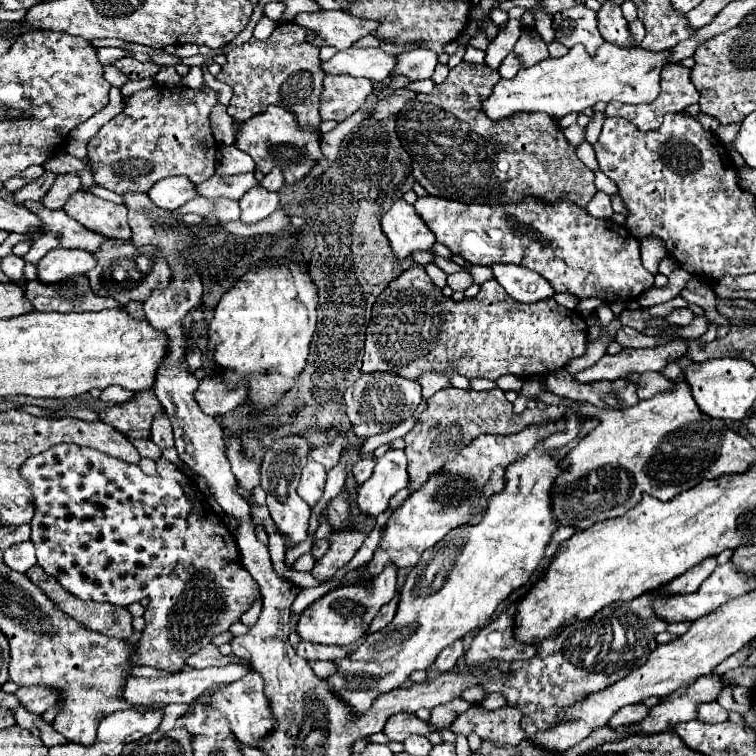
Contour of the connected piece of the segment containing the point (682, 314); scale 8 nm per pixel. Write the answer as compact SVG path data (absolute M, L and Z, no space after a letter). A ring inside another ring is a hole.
M690 308L676 309L671 314L666 316L666 320L668 320L670 324L672 324L673 321L673 324L679 326L680 324L681 326L688 326L688 324L690 324L694 318L696 318L696 314L694 314Z

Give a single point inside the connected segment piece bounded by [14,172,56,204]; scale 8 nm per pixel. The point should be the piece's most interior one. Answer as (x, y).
(35, 190)

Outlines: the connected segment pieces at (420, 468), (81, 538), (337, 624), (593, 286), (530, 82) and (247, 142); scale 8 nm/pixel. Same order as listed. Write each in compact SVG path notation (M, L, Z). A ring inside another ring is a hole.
M442 388L430 400L428 408L422 412L420 420L414 428L404 436L406 442L406 456L408 456L408 474L410 474L410 488L420 488L430 474L442 470L442 466L456 458L462 450L462 444L470 444L480 434L518 434L528 426L546 426L562 418L566 410L566 402L548 404L546 408L526 408L522 414L514 414L512 402L506 400L500 388L474 392L474 390L460 390L460 388Z
M58 444L58 446L54 446L54 448L50 448L50 450L46 450L46 452L42 452L42 454L38 454L38 456L32 456L32 458L30 458L30 460L26 460L26 464L24 464L24 466L22 466L22 476L24 476L24 478L26 478L26 480L28 480L28 484L30 484L30 490L32 490L32 494L34 494L34 518L32 518L32 522L30 522L30 526L32 526L32 536L30 536L30 540L32 540L32 542L34 542L34 546L36 546L36 554L38 554L38 564L40 564L40 566L42 566L42 568L44 568L44 572L46 572L46 574L50 574L50 576L54 576L54 578L58 578L58 582L60 582L60 584L62 584L62 586L64 586L64 588L66 588L66 590L68 590L68 592L70 592L70 594L74 594L74 596L78 596L78 598L82 598L82 600L96 600L96 602L110 602L110 604L118 604L118 606L128 606L128 604L134 604L134 602L140 602L140 600L144 600L144 598L148 598L148 599L149 599L149 604L150 604L150 594L154 594L154 592L156 592L156 590L160 590L160 588L162 588L162 586L164 586L164 582L166 582L166 580L168 580L168 574L170 574L170 572L172 572L172 570L174 570L174 568L176 568L176 566L178 566L178 560L180 560L180 552L182 552L182 546L184 546L184 534L186 534L186 532L188 532L188 516L190 516L190 514L192 514L192 510L194 510L194 504L192 504L192 496L190 496L190 492L188 492L188 490L186 490L186 488L188 488L188 486L186 486L186 484L188 484L188 482L192 482L192 484L194 484L194 486L197 486L197 484L196 484L196 482L195 482L195 480L194 480L194 479L193 479L193 478L192 478L192 477L191 477L191 476L189 476L189 475L187 475L187 474L185 474L185 473L184 473L184 472L182 472L182 470L181 470L181 469L180 469L180 468L179 468L179 467L177 467L177 466L176 466L176 468L178 468L178 470L180 470L180 474L184 474L184 476L186 476L186 478L182 478L182 480L176 480L176 478L174 478L174 476L160 476L160 474L157 474L157 475L156 475L156 476L148 476L148 474L144 474L144 472L142 472L142 470L140 470L140 466L138 466L138 464L126 464L126 460L114 460L114 456L106 456L106 454L104 454L104 452L98 452L98 450L94 450L94 448L82 448L82 446L78 446L78 444Z
M386 564L386 568L378 576L374 576L374 584L370 584L370 588L362 588L362 584L350 584L330 590L300 614L300 622L296 626L298 636L306 642L334 646L348 646L360 640L368 632L368 626L372 618L378 614L378 610L394 598L396 578L398 570L394 568L394 564Z
M424 196L414 202L418 216L436 234L436 242L444 244L452 254L462 256L468 264L492 266L492 264L520 264L540 276L544 276L556 292L568 292L578 298L600 298L606 304L628 302L638 298L644 290L654 286L654 276L648 274L640 262L640 240L634 238L624 226L612 220L594 218L586 208L568 202L544 202L534 196L526 196L514 204L462 204L438 196Z
M604 42L594 56L590 56L582 44L568 50L562 58L546 58L532 68L520 70L510 80L500 80L490 98L482 104L482 110L492 120L502 120L516 112L546 112L552 118L562 118L570 112L582 112L596 102L624 102L644 104L658 98L660 72L670 58L670 50L650 52L642 46L618 48Z
M270 106L260 116L250 118L242 124L240 132L236 134L236 148L250 154L252 160L256 162L256 170L262 174L268 174L272 168L280 168L284 184L292 186L302 178L306 178L314 168L314 164L322 160L320 140L322 136L316 128L310 128L310 124L300 126L292 112L278 106Z

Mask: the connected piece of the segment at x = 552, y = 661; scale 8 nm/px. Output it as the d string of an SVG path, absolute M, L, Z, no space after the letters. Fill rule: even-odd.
M710 556L662 586L658 594L654 590L632 602L614 602L596 612L594 618L574 622L558 636L536 644L538 652L530 660L514 660L510 664L502 664L502 660L486 660L486 664L476 664L468 670L474 672L474 676L484 676L486 668L502 668L502 672L510 668L514 676L510 676L510 680L486 680L486 684L482 684L484 694L498 692L510 706L522 708L522 730L528 738L534 736L534 732L546 732L546 728L558 720L558 712L562 712L562 708L570 708L570 704L586 700L590 692L602 692L648 660L650 652L658 646L656 636L670 626L668 620L662 620L662 616L654 612L654 596L688 596L700 588L714 568L716 558Z

